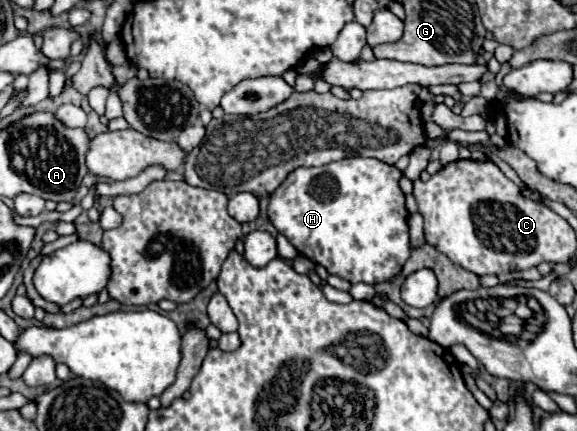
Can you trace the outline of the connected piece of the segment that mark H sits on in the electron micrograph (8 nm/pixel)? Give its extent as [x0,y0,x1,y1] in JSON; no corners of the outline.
[268,157,410,285]

